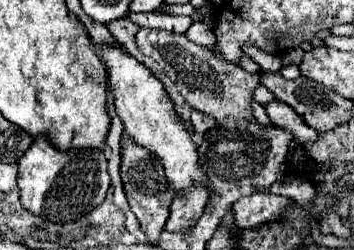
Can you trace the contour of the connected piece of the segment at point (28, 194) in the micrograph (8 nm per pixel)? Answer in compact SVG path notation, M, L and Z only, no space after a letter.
M38 137L18 161L20 203L30 213L52 223L70 223L82 219L106 197L110 183L106 167L108 163L102 151L84 149L62 153L54 149L46 137Z

